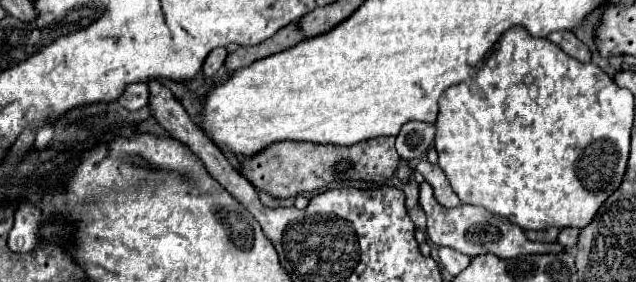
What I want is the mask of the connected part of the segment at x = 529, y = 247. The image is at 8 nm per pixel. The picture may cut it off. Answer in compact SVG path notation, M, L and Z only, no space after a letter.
M423 182L419 186L419 206L427 214L427 236L437 246L451 246L463 254L477 256L477 254L497 254L499 258L517 258L527 254L561 254L565 248L559 242L545 244L545 242L531 242L525 232L511 224L505 218L499 218L497 214L491 214L485 208L479 206L457 206L457 208L443 208L433 194L431 184Z

